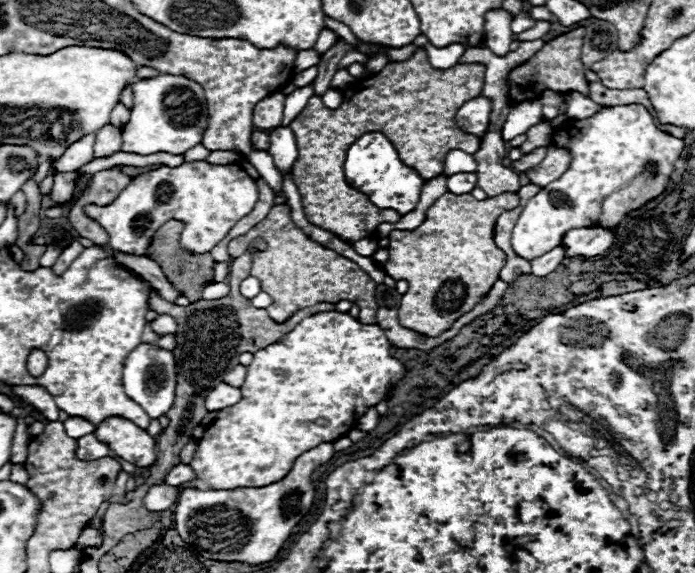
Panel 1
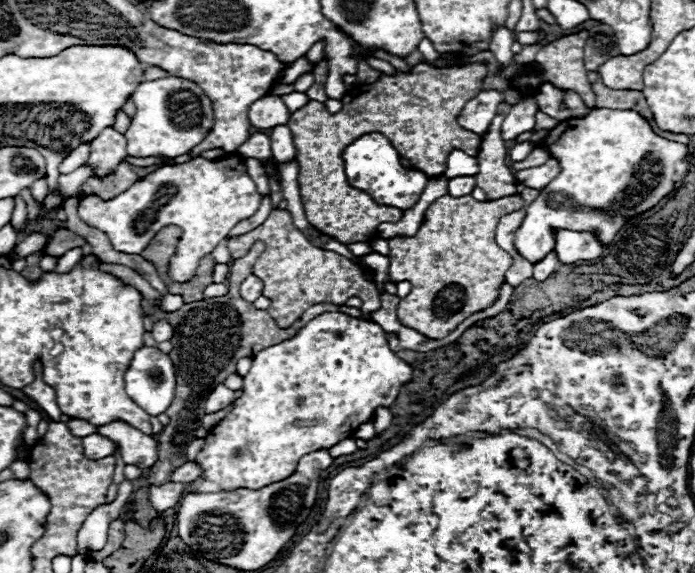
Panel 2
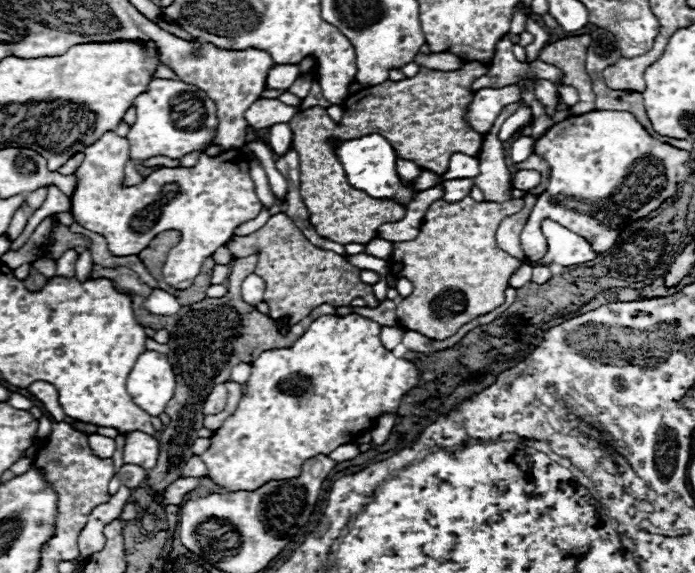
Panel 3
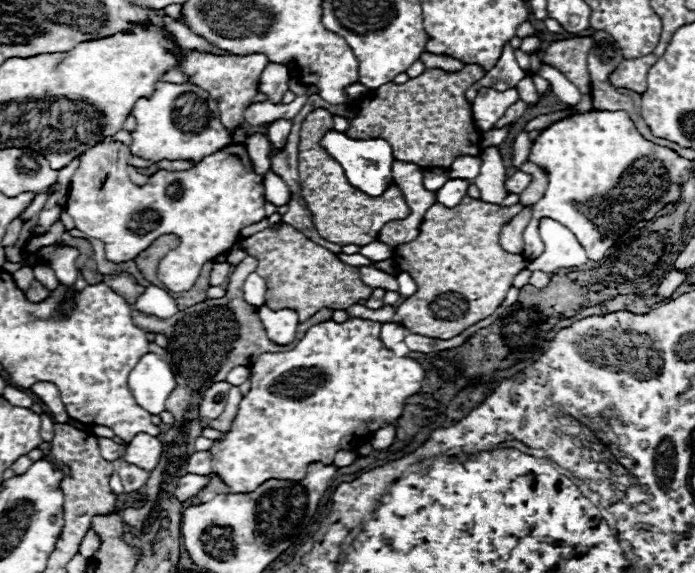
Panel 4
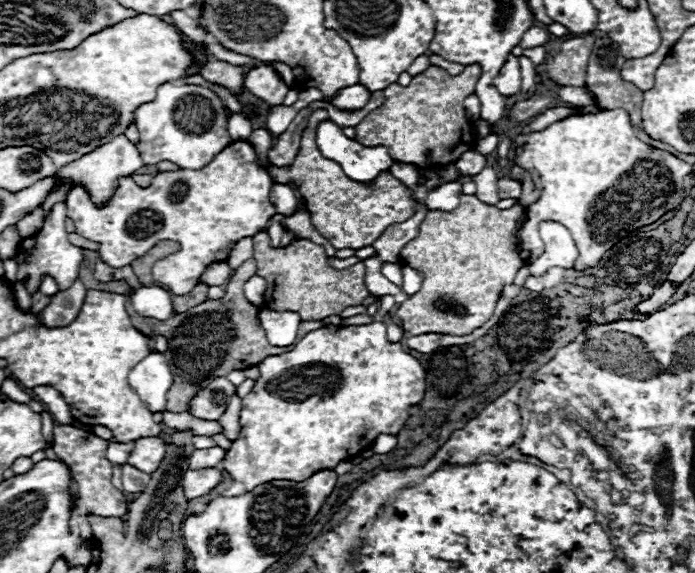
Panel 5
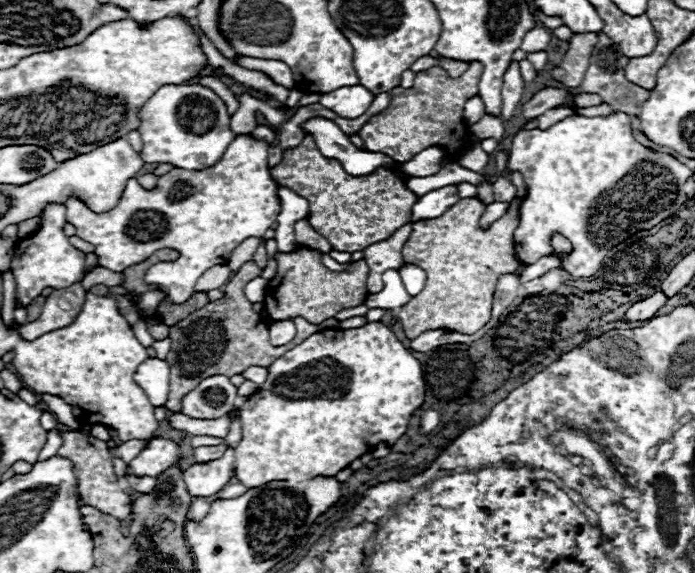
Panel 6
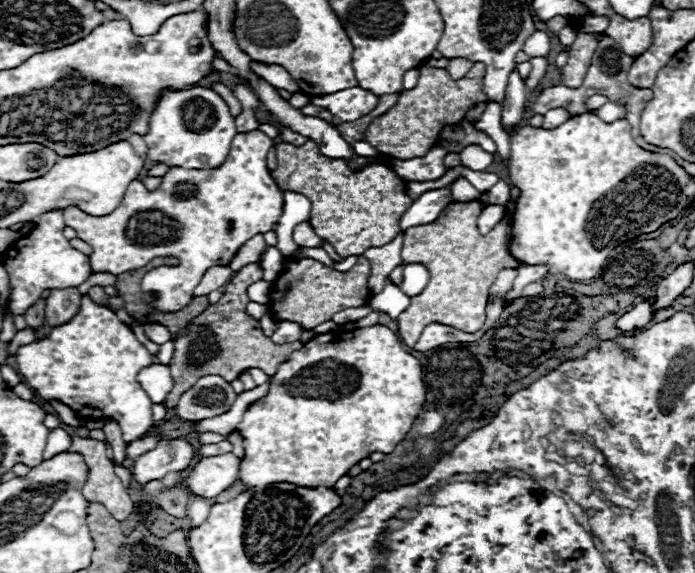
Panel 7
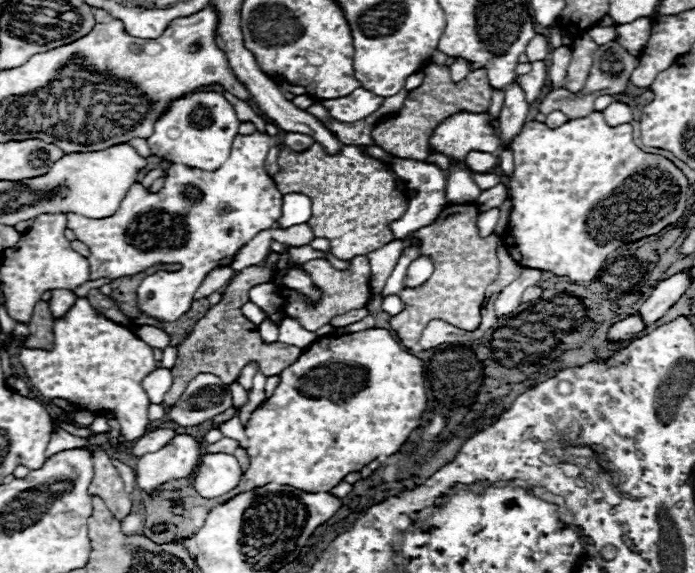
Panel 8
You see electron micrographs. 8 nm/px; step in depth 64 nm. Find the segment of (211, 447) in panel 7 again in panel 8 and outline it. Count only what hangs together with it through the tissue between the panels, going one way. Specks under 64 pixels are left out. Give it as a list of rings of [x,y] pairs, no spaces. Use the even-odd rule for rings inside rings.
[[[224,437],[222,440],[218,442],[218,444],[206,444],[204,446],[204,452],[222,452],[226,454],[233,454],[234,450],[239,447],[238,441],[229,438],[229,437]]]

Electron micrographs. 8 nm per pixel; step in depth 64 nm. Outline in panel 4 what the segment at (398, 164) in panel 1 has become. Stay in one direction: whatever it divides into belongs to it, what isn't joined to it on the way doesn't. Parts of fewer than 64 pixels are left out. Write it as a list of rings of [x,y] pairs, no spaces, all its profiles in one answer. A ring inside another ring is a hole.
[[[330,130],[322,136],[320,144],[326,148],[326,152],[338,160],[338,164],[344,168],[346,172],[346,178],[348,182],[370,194],[370,196],[380,196],[388,190],[390,184],[394,184],[394,178],[392,178],[392,162],[394,162],[394,156],[392,156],[392,148],[386,140],[382,138],[372,138],[372,140],[352,140],[352,138],[346,138],[344,134],[336,132],[336,130]],[[426,170],[424,178],[422,178],[422,184],[428,190],[438,190],[438,188],[442,188],[442,184],[446,180],[448,180],[448,176],[446,176],[444,170]]]

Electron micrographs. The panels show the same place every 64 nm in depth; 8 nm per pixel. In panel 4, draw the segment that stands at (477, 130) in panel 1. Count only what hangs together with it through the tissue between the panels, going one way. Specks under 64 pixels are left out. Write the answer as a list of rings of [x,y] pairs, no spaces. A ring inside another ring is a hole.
[[[480,88],[472,102],[472,120],[480,132],[492,130],[498,118],[508,106],[519,100],[518,90],[498,92],[492,88]]]

